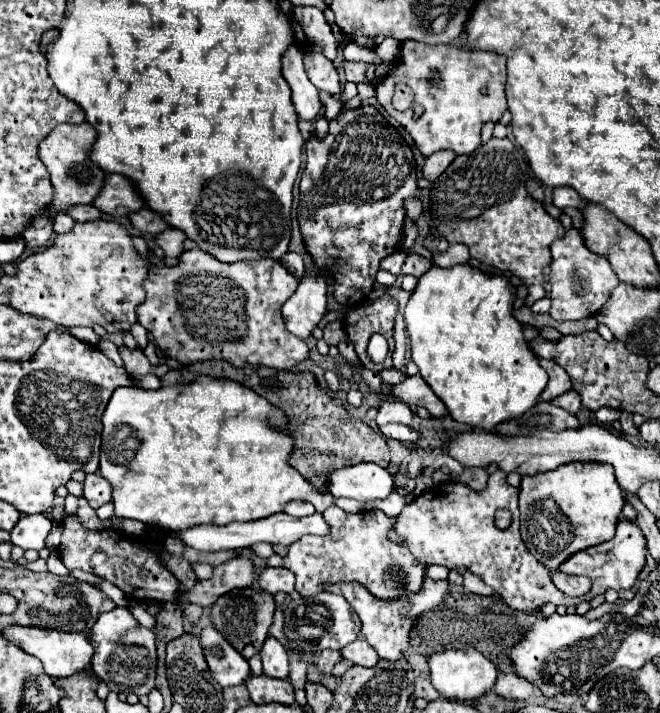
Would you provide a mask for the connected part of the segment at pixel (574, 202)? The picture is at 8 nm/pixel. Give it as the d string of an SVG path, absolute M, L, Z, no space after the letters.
M559 186L553 190L553 204L557 208L567 208L567 206L573 206L573 208L581 208L585 204L585 200L569 186Z

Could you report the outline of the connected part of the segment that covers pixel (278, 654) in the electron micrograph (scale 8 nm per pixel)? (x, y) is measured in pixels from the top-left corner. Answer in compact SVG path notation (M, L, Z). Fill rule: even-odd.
M269 636L259 654L263 660L263 674L265 676L285 678L289 674L289 656L279 640Z

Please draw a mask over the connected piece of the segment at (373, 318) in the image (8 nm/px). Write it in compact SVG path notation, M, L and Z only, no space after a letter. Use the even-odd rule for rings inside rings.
M383 296L375 302L365 302L349 312L345 318L345 332L349 340L355 346L355 352L361 360L361 364L373 372L381 372L385 368L391 368L391 354L395 350L393 342L393 326L395 326L395 314L397 314L397 300L391 296ZM371 334L381 334L389 342L389 354L383 364L371 362L367 356L367 344Z

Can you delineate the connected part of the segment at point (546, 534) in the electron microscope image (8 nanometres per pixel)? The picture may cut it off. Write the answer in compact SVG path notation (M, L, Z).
M565 464L551 472L539 476L523 476L523 486L519 494L519 508L521 508L521 538L527 544L527 550L541 562L551 576L551 582L557 590L565 592L567 596L583 596L591 588L591 580L583 576L567 576L559 572L559 566L579 550L597 546L601 542L611 540L615 536L615 526L621 514L621 492L619 484L615 484L615 474L607 464Z

